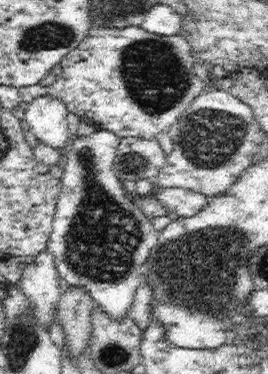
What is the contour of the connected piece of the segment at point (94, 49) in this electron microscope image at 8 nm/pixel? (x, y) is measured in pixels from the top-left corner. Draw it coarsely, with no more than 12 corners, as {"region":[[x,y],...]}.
{"region":[[92,26],[51,85],[119,138],[169,132],[206,82],[185,37]]}

